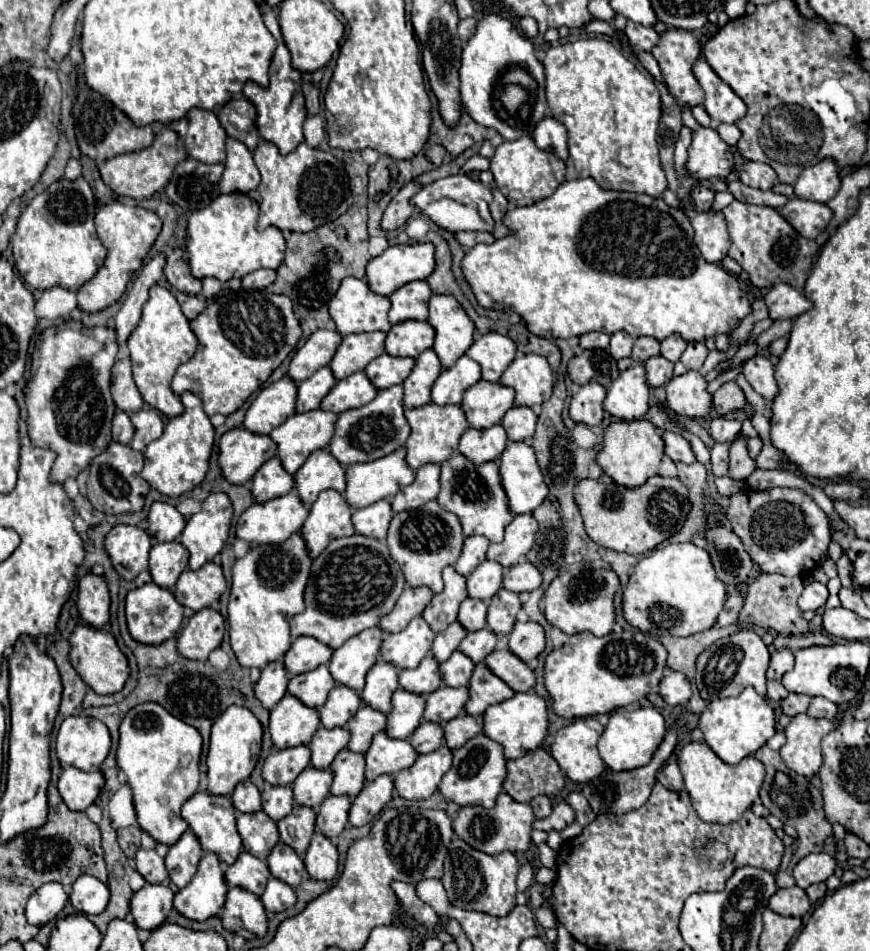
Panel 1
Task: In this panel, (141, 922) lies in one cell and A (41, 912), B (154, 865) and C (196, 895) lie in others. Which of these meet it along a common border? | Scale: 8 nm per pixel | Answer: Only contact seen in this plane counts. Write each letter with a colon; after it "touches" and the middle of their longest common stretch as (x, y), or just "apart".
A: apart
B: touches (156, 883)
C: touches (173, 898)

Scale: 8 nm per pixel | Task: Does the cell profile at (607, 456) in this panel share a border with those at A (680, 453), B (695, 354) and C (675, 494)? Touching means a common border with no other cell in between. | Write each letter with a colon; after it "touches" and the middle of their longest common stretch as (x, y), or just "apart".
A: touches (662, 441)
B: apart
C: touches (625, 485)

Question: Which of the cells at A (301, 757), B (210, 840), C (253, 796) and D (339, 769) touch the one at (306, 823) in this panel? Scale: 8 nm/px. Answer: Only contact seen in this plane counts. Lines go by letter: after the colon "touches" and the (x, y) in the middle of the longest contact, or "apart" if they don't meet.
A: apart
B: apart
C: apart
D: apart

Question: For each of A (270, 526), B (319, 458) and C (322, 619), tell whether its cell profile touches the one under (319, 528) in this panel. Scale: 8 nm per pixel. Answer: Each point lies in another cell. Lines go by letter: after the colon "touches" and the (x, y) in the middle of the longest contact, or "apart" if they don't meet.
A: touches (304, 520)
B: touches (323, 491)
C: touches (330, 542)

